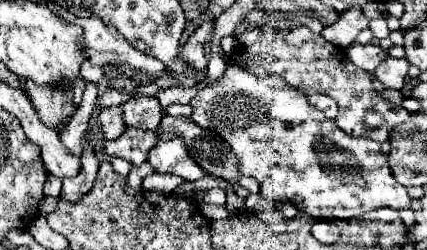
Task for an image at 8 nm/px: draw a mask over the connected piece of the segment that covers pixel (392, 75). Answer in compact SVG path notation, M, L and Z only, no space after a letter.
M387 58L377 66L377 80L391 90L401 90L405 86L409 62L407 60L397 60L397 58Z

